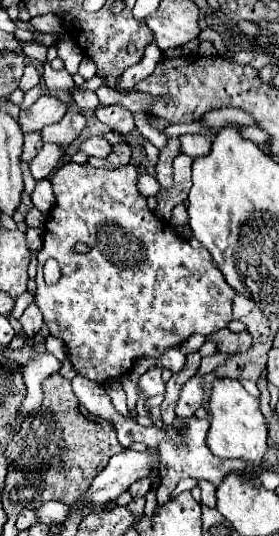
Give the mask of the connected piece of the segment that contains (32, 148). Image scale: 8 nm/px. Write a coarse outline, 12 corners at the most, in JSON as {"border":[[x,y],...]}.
{"border":[[26,137],[22,161],[32,161],[40,151],[40,137]]}

